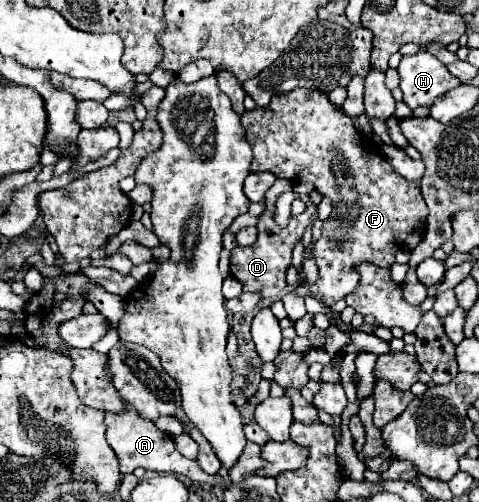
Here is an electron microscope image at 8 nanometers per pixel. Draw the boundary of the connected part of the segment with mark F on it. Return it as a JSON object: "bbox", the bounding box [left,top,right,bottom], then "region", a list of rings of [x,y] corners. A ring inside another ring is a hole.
{"bbox":[242,89,428,305],"region":[[[294,89],[288,95],[278,95],[266,109],[254,109],[246,111],[242,115],[242,127],[246,129],[246,141],[250,143],[254,151],[254,159],[250,165],[250,171],[270,171],[276,177],[284,177],[290,181],[312,181],[314,187],[326,195],[332,201],[332,217],[324,221],[322,237],[314,243],[314,257],[320,269],[320,277],[316,285],[308,287],[306,281],[302,281],[296,291],[300,295],[312,293],[316,299],[326,301],[328,305],[334,305],[348,293],[352,293],[354,285],[358,283],[358,273],[354,273],[352,265],[358,261],[374,261],[376,265],[390,267],[394,263],[396,251],[404,245],[406,235],[420,223],[426,221],[428,209],[422,201],[420,183],[406,181],[400,173],[394,171],[394,167],[384,161],[384,155],[380,153],[380,147],[374,145],[368,137],[360,135],[352,123],[350,117],[344,117],[342,109],[334,107],[328,101],[328,95],[322,95],[318,91],[308,89]],[[340,189],[344,189],[344,197],[352,195],[352,201],[340,199]]]}

